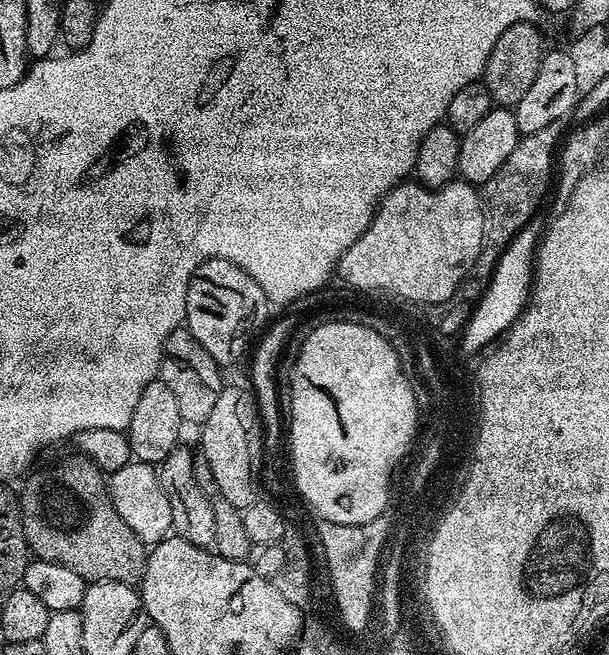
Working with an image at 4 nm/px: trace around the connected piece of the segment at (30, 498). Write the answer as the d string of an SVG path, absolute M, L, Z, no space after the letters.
M75 455L68 456L49 468L40 468L36 473L33 471L27 477L29 480L25 482L24 489L19 489L22 530L29 553L35 559L58 562L58 566L66 566L77 574L82 574L85 582L109 580L139 585L140 579L144 576L149 549L138 538L138 534L134 534L134 530L130 530L130 526L126 526L126 522L118 518L118 510L114 510L112 500L108 497L105 473L96 468L87 456Z

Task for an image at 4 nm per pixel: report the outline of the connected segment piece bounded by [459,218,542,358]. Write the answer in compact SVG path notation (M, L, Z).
M534 218L515 236L500 256L496 269L485 285L486 290L479 300L462 335L459 337L459 352L464 358L478 350L487 342L497 341L505 335L512 324L527 305L528 294L531 292L531 274L534 270L535 251L542 236L542 224Z

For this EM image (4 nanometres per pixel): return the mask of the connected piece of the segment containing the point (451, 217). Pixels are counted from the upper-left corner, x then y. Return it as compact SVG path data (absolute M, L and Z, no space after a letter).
M401 182L385 194L362 238L342 254L338 276L360 292L386 292L389 297L404 292L404 296L416 296L416 300L444 300L448 292L458 292L464 275L473 271L483 229L482 196L473 185L453 182L441 188L425 188L419 182Z

